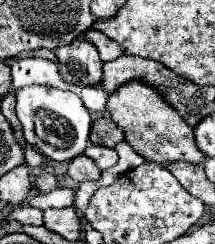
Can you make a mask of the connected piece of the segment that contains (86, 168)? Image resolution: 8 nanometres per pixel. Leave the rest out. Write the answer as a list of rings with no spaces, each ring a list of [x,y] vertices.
[[[79,155],[75,157],[71,163],[69,163],[69,171],[67,175],[79,183],[83,181],[99,181],[101,179],[101,171],[99,167],[95,165],[93,159],[85,157],[85,155]]]

